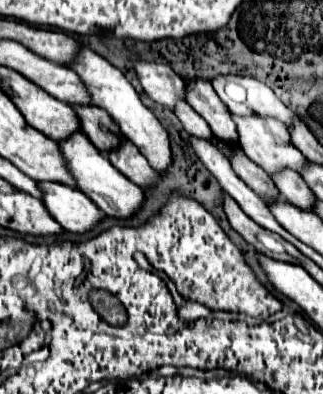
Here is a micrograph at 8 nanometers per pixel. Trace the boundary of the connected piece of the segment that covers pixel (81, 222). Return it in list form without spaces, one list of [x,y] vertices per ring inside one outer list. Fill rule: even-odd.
[[[39,182],[39,186],[43,190],[43,204],[65,230],[85,234],[101,222],[99,206],[81,190],[57,182]]]

